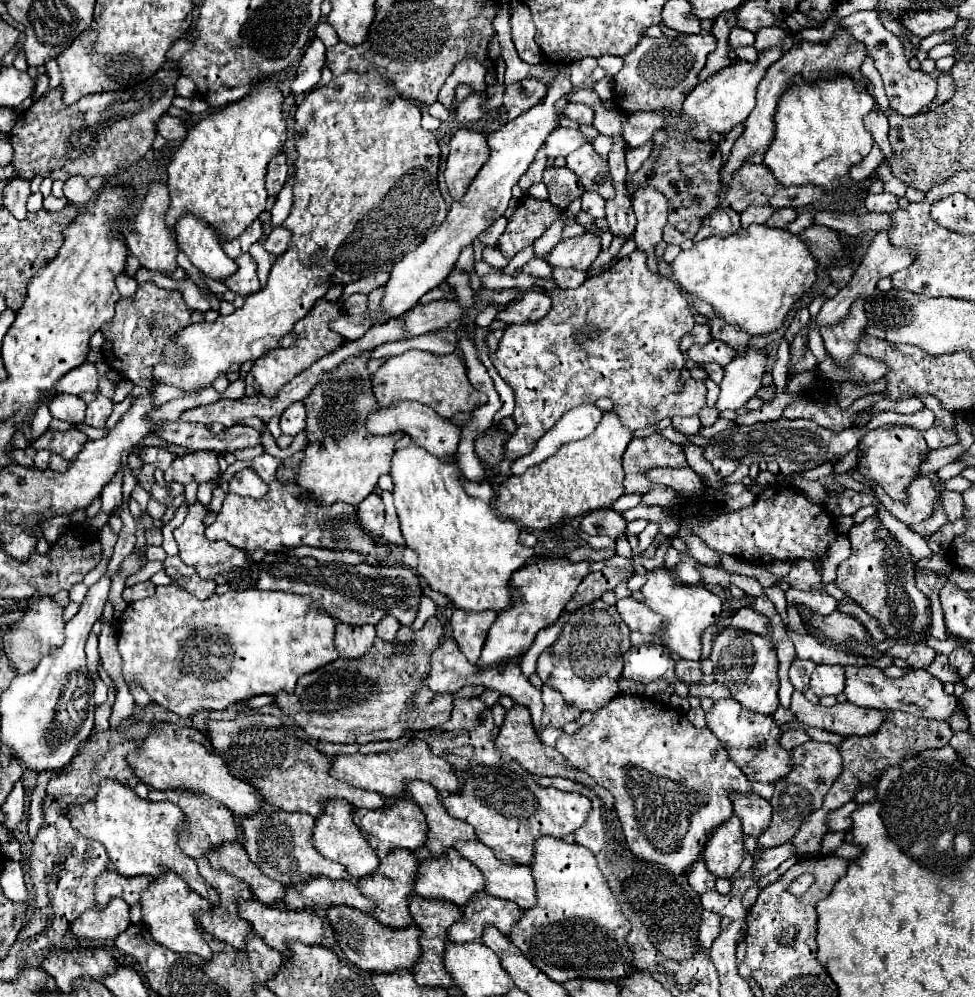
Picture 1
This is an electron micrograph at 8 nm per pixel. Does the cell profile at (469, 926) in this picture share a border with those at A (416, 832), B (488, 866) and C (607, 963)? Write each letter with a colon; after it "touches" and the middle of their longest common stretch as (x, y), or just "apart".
A: apart
B: touches (505, 900)
C: touches (516, 924)

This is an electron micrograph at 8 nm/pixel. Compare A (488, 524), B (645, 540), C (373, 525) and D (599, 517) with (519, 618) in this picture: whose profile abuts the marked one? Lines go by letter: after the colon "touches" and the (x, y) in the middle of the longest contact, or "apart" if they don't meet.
A: touches (509, 587)
B: apart
C: apart
D: apart

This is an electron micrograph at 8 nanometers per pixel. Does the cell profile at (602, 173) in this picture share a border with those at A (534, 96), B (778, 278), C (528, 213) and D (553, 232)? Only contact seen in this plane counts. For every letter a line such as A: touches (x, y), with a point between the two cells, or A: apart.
A: apart
B: apart
C: apart
D: apart

